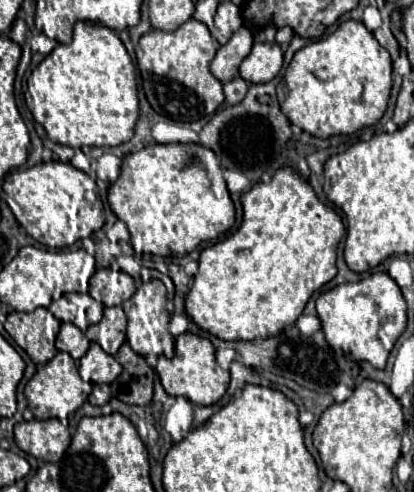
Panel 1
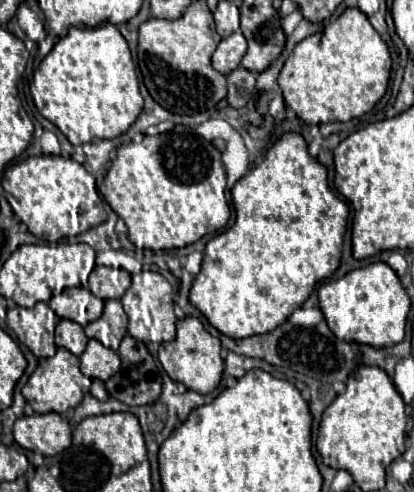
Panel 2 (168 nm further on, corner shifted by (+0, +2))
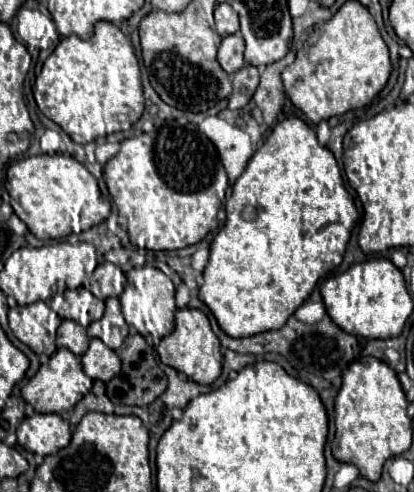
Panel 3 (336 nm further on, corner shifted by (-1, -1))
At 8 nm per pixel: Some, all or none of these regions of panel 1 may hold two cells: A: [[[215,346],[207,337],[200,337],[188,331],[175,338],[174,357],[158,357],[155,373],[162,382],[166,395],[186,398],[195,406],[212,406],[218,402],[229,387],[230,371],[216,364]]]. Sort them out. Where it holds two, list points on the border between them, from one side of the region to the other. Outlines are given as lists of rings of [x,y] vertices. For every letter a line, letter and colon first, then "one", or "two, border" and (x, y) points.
A: one

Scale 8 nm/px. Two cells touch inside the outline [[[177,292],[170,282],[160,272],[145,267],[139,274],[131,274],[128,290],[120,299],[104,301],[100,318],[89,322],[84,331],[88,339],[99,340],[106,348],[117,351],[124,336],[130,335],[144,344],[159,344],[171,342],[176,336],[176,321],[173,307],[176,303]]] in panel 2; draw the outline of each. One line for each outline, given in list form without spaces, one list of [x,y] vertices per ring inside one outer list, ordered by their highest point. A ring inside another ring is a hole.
[[[145,267],[139,274],[131,274],[130,286],[119,299],[128,317],[127,335],[144,344],[171,342],[177,333],[173,312],[176,298],[177,292],[160,272]]]
[[[119,299],[104,301],[100,318],[89,322],[84,331],[88,339],[99,340],[106,348],[117,351],[127,335],[128,317]]]

